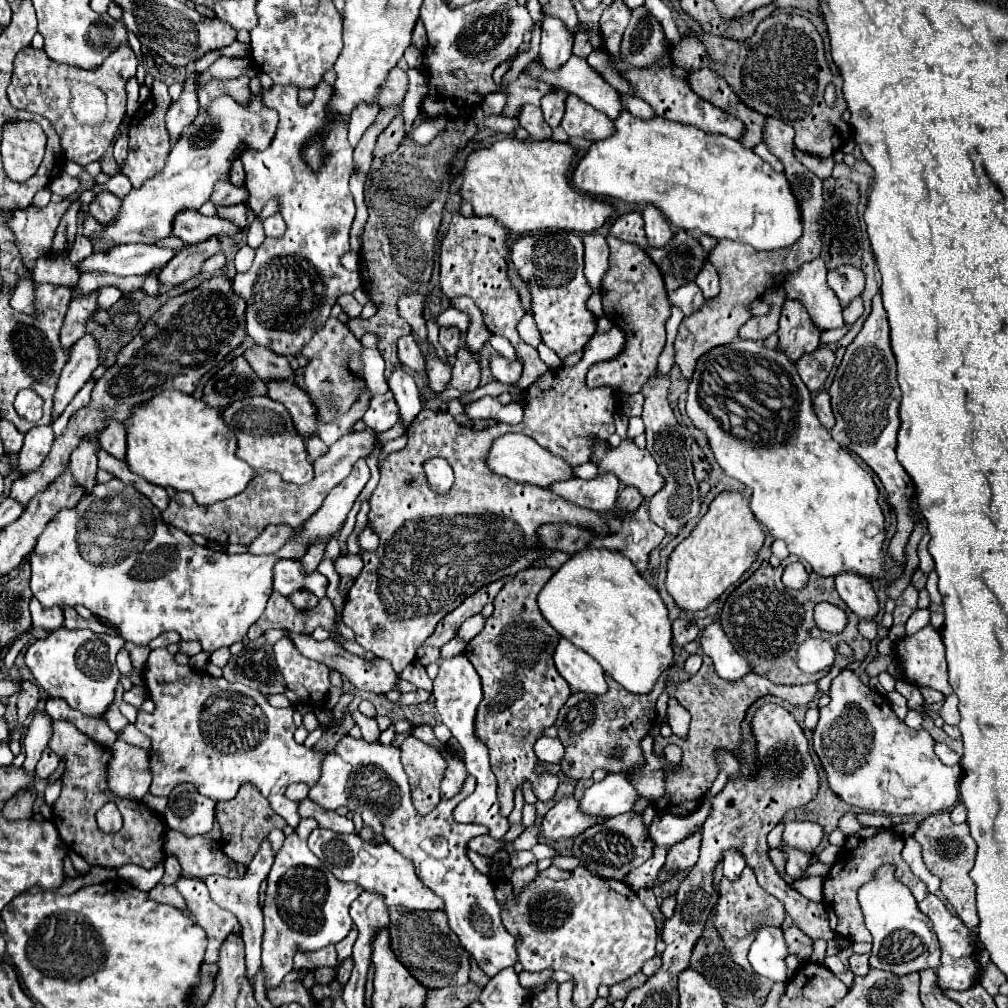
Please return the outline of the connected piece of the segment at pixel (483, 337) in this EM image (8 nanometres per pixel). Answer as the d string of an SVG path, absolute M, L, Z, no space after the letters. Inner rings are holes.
M458 297L458 299L452 299L452 307L460 309L462 313L466 311L468 317L470 317L470 327L468 327L468 333L466 333L466 347L470 351L480 351L488 339L490 339L490 331L484 327L484 317L482 317L482 311L468 299L468 297Z

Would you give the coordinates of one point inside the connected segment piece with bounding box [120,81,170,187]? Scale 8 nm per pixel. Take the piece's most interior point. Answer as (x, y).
(149, 142)

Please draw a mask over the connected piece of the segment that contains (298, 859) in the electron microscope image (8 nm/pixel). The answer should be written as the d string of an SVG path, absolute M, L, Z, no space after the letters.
M296 833L286 837L284 847L278 851L270 869L264 899L262 967L266 989L280 985L284 975L292 971L292 959L298 949L322 949L342 941L350 933L352 921L348 907L362 891L360 885L338 881L308 847L302 847Z

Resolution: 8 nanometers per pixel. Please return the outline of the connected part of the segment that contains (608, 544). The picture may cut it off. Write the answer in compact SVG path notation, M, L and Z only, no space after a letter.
M640 505L632 515L622 519L622 527L618 533L608 533L606 537L598 537L592 541L592 547L616 549L626 555L638 571L644 571L648 565L648 555L660 541L666 537L666 531L654 521L650 521L650 513L646 505Z

